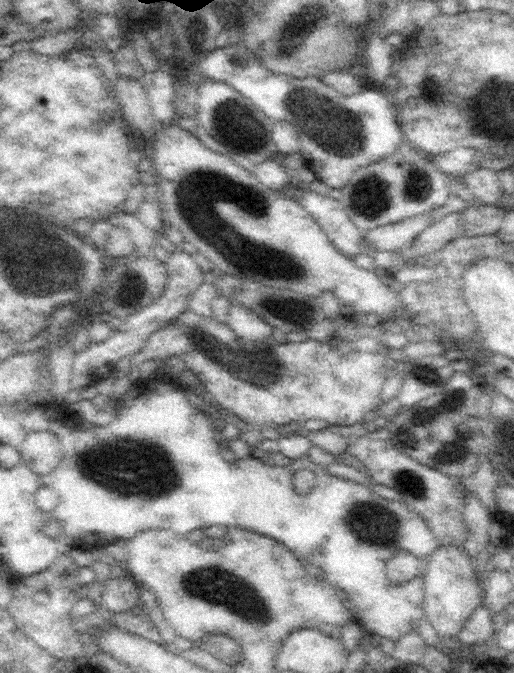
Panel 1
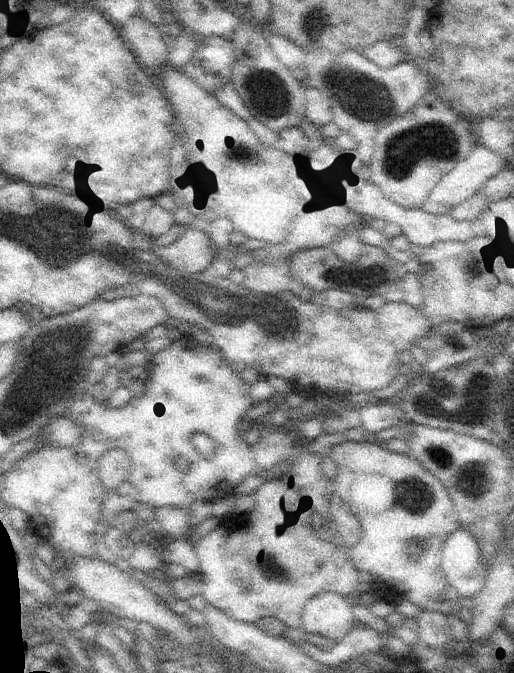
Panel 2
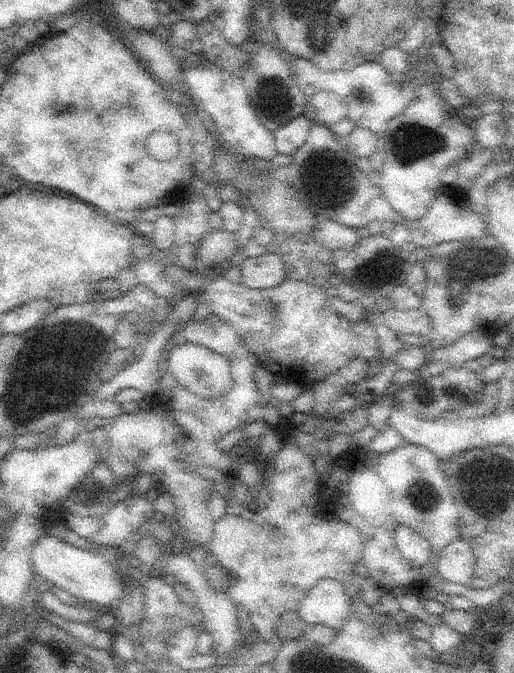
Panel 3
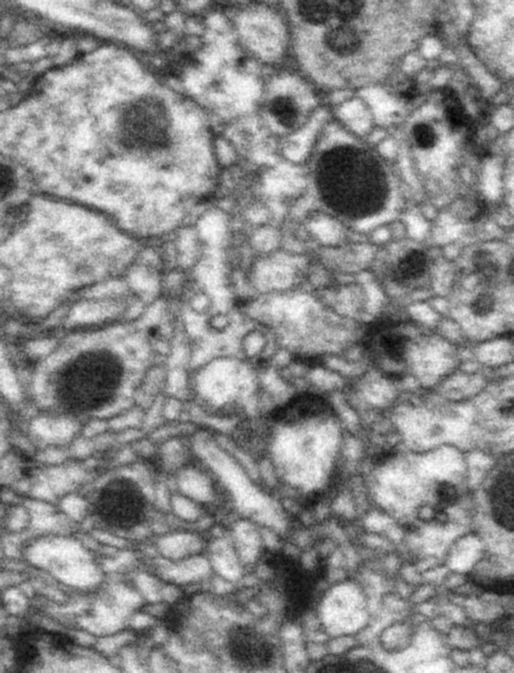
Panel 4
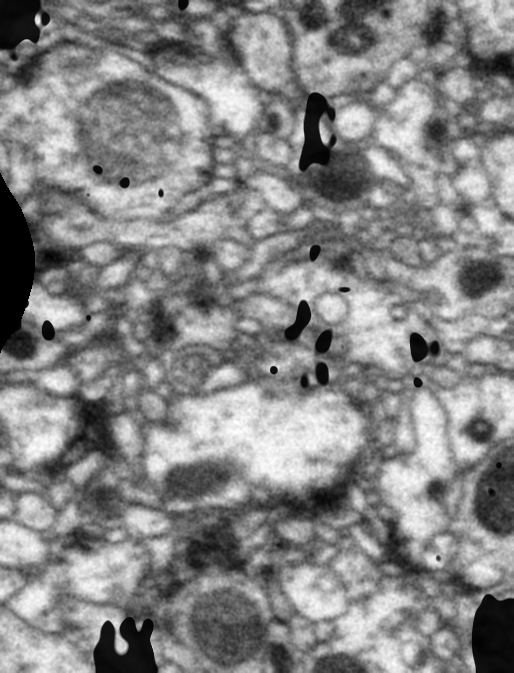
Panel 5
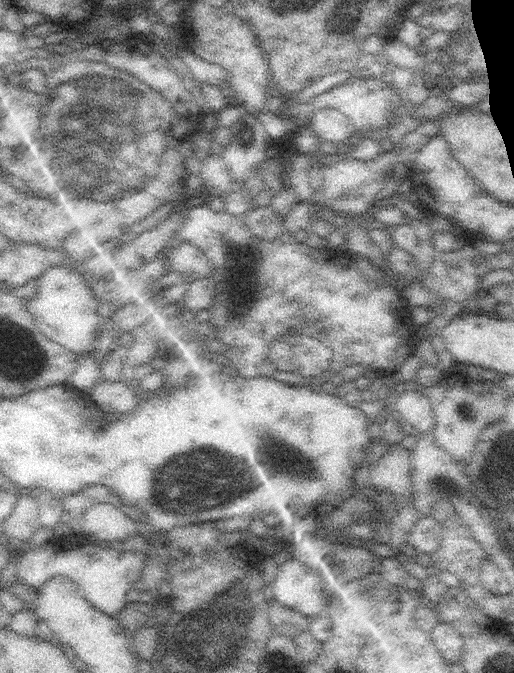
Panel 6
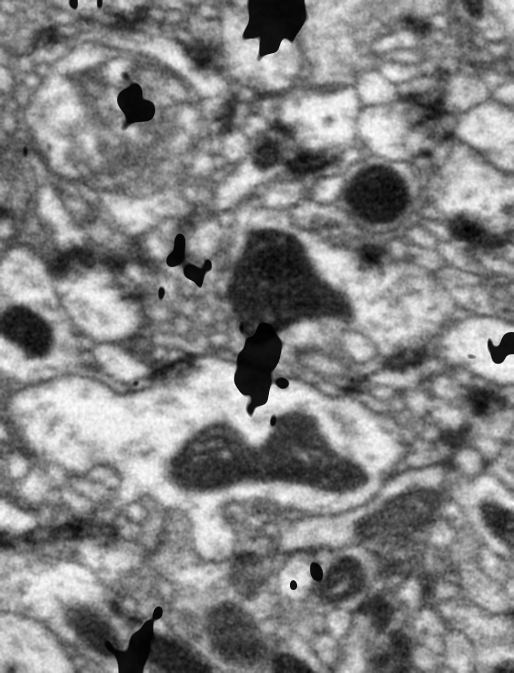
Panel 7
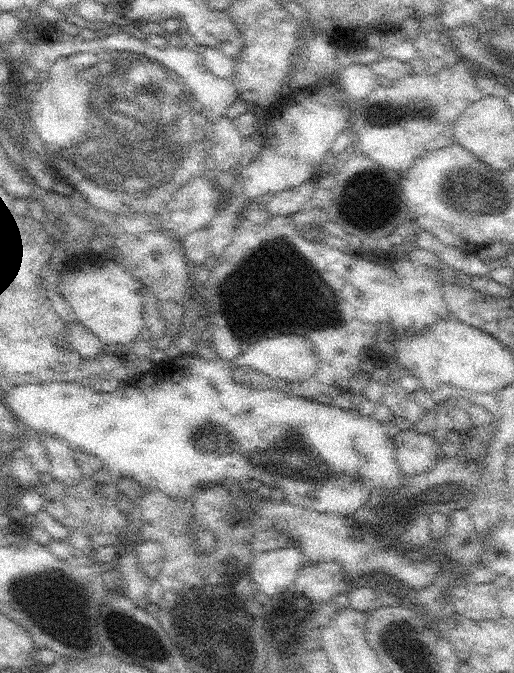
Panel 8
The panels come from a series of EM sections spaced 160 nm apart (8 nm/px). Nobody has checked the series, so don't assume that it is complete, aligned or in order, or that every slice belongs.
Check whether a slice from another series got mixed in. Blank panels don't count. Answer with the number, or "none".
none

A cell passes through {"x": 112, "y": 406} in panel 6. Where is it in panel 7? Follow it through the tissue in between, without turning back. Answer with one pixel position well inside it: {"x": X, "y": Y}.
{"x": 118, "y": 361}

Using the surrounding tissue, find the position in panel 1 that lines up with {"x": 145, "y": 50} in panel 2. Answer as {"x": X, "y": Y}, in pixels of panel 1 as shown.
{"x": 121, "y": 79}

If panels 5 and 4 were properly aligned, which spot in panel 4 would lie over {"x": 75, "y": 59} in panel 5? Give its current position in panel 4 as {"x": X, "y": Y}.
{"x": 87, "y": 72}

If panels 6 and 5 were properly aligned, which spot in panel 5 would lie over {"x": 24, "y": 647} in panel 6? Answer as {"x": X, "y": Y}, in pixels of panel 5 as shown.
{"x": 28, "y": 633}

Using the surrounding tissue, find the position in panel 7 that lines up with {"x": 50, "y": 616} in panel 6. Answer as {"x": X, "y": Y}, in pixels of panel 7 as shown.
{"x": 54, "y": 598}

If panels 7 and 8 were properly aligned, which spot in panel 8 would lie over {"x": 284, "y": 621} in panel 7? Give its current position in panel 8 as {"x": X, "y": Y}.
{"x": 267, "y": 624}

